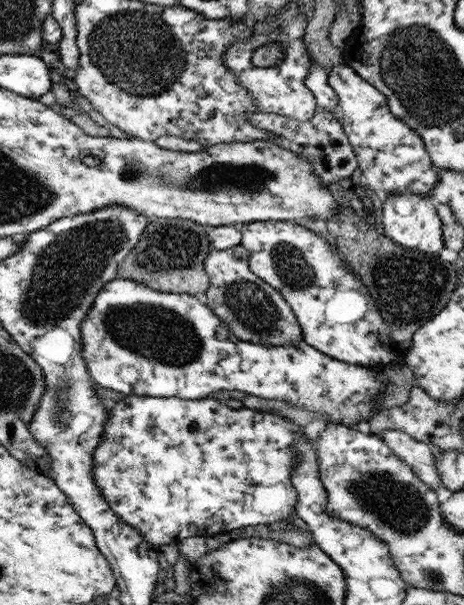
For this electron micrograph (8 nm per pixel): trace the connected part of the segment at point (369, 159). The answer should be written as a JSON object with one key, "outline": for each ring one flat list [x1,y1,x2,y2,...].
{"outline":[[345,64,332,66,327,80,338,98,340,122,357,157,362,186,383,198,394,192,412,192,432,198,434,189,441,182,437,167,421,135,393,114,385,94]]}

